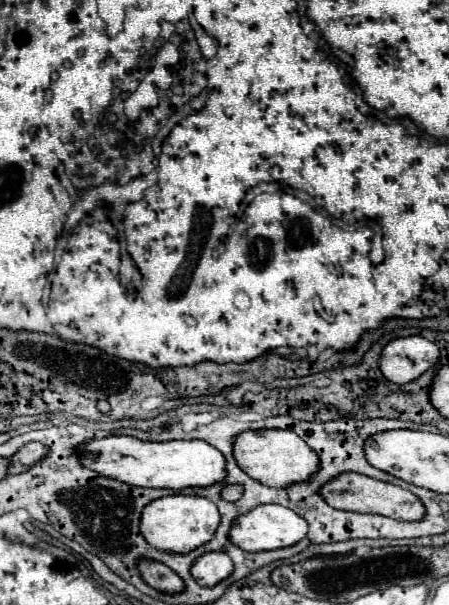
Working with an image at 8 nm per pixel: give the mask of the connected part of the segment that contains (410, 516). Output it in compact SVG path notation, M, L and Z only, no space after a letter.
M343 472L337 478L329 480L325 484L325 502L333 508L339 508L339 510L381 514L381 516L389 516L395 520L419 520L425 514L425 508L415 494L411 494L399 486L381 482L381 480L373 480L369 476L355 474L355 472Z

